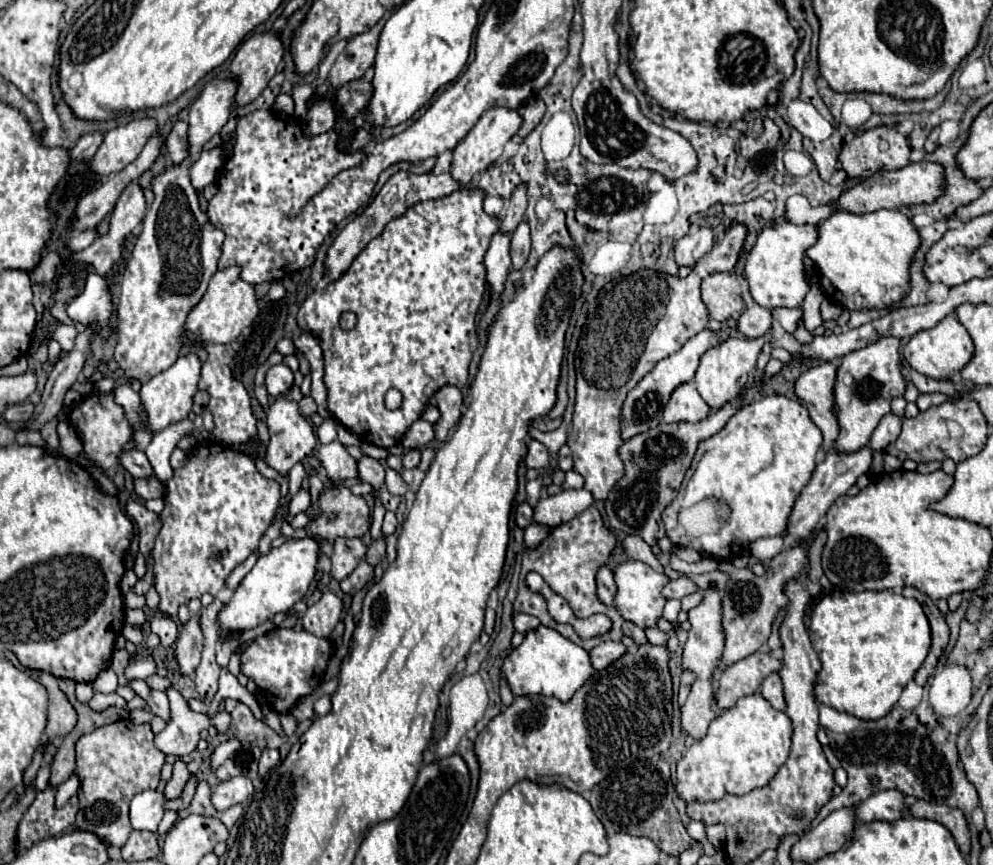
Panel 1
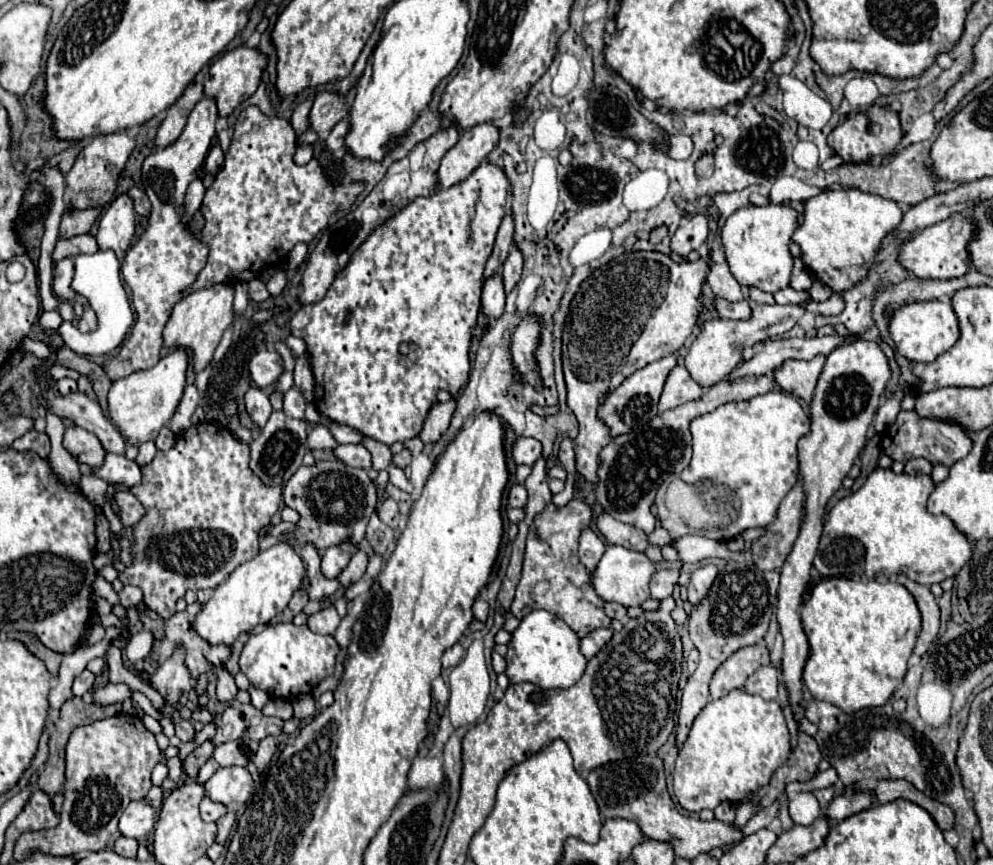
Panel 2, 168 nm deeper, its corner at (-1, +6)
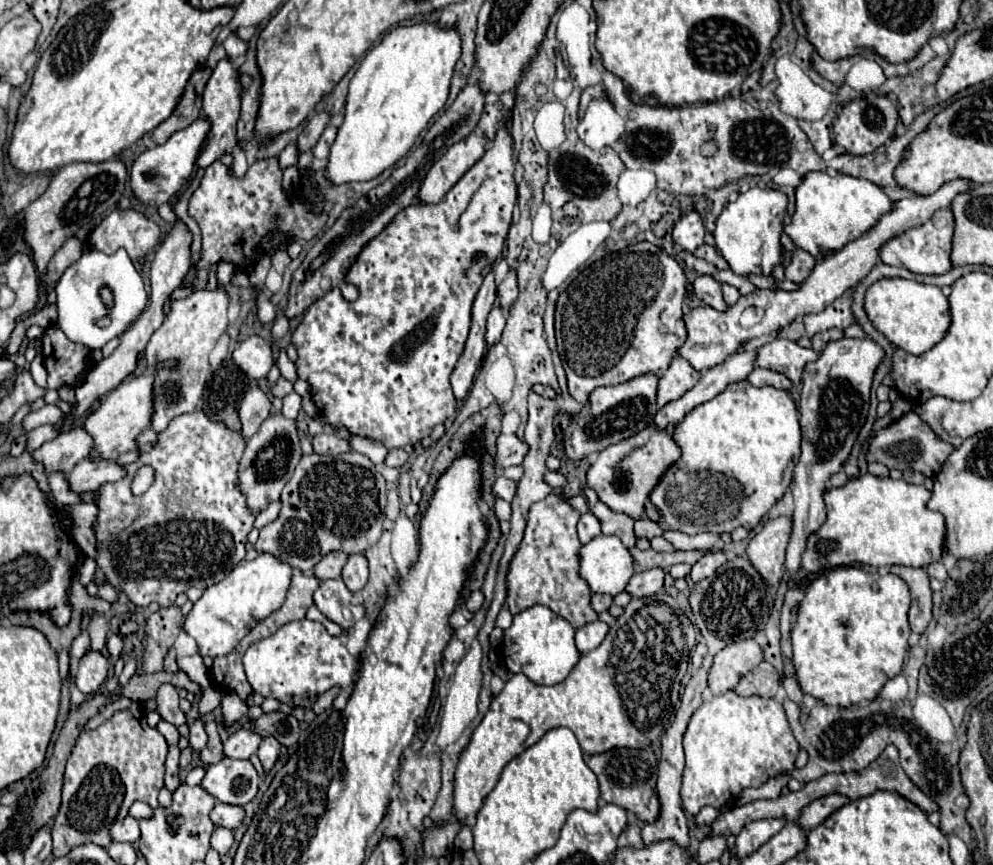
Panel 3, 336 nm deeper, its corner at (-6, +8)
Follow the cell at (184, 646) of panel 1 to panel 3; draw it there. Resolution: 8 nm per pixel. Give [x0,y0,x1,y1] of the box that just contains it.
[155,683,185,727]

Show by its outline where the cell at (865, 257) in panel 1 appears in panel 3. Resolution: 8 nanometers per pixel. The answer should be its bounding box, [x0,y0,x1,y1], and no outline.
[783,171,893,259]

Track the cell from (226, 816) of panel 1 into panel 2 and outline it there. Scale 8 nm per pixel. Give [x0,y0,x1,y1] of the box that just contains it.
[216,809,236,843]

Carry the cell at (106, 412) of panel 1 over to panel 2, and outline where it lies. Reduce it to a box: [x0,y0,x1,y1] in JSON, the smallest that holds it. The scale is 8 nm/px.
[64,425,106,469]

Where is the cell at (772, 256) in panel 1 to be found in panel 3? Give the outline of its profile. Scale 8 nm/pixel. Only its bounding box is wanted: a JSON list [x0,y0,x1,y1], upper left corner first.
[713,187,787,275]

